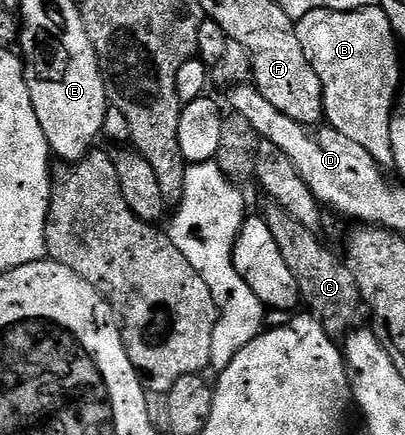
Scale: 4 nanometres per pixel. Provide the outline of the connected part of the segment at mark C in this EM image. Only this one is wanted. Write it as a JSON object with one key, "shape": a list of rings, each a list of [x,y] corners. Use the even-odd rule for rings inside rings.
{"shape":[[[267,203],[265,207],[260,215],[270,228],[272,238],[276,238],[276,246],[280,246],[280,254],[284,254],[284,263],[292,270],[292,278],[296,278],[301,303],[310,307],[307,308],[309,315],[320,321],[326,333],[335,338],[345,338],[363,327],[368,320],[368,309],[362,303],[356,278],[352,278],[352,270],[348,270],[345,259],[341,255],[333,256],[318,241],[319,233],[315,229],[300,226],[274,204]]]}

